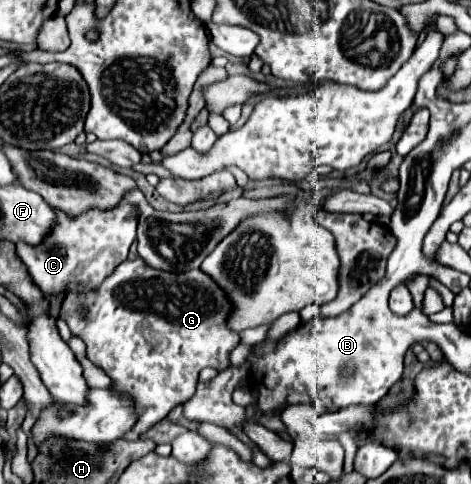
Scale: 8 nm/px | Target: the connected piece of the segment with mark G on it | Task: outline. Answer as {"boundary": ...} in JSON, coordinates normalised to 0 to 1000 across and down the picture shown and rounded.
{"boundary":[[[293,531],[255,543],[208,589],[208,597],[149,589],[123,651],[149,671],[153,692],[170,696],[183,709],[187,742],[212,754],[242,787],[242,808],[268,808],[285,816],[293,833],[293,878],[285,878],[285,886],[268,899],[268,907],[285,911],[323,878],[344,870],[374,837],[395,833],[412,816],[420,771],[433,758],[454,758],[463,767],[488,758],[488,725],[510,709],[505,688],[484,676],[493,643],[497,630],[484,618],[480,601],[429,556],[357,564],[352,605],[352,568],[340,556],[323,556]]]}

